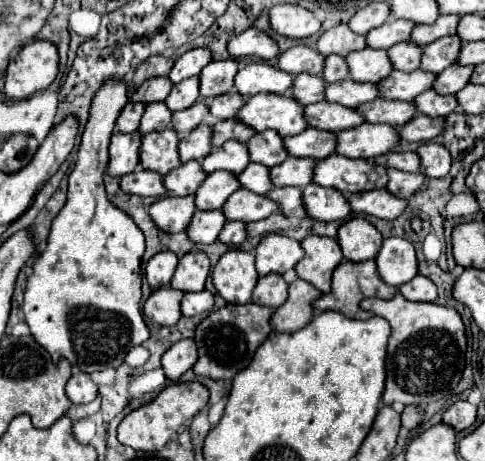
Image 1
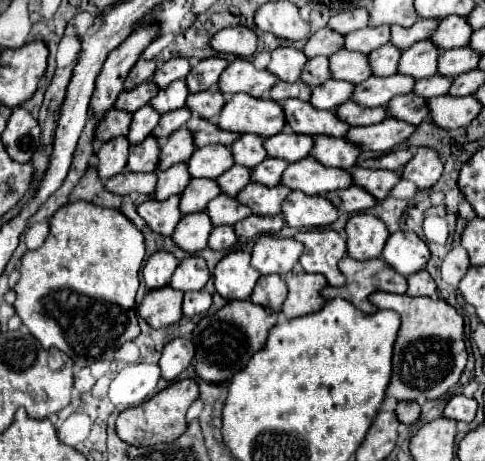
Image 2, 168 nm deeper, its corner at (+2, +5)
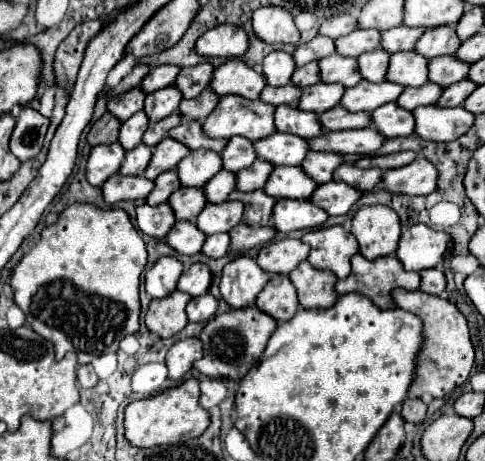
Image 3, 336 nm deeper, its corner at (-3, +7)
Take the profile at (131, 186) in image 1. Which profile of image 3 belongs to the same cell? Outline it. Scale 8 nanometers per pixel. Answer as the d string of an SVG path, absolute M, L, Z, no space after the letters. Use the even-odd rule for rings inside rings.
M115 173L109 177L109 181L103 183L101 191L103 191L105 203L117 203L117 201L125 201L125 199L131 199L131 201L145 199L153 191L153 187L155 187L155 183L147 181L145 177Z

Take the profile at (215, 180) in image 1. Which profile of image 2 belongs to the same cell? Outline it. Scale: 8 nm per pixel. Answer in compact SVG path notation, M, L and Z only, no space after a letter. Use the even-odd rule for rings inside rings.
M190 179L188 187L180 195L180 211L182 213L196 213L204 211L206 203L220 195L216 181L212 179Z

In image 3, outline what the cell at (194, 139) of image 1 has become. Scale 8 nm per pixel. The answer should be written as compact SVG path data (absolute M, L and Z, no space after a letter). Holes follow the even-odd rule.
M171 137L163 139L159 145L155 145L155 151L153 151L153 157L151 157L151 165L147 165L145 177L147 179L157 179L157 175L161 175L163 171L175 169L175 165L179 165L179 161L187 153L189 153L189 149L183 143L177 143Z

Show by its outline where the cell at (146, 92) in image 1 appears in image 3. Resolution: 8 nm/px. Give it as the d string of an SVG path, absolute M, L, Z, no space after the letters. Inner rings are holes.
M133 89L129 93L123 95L115 95L109 99L107 109L119 119L119 121L127 121L133 113L143 109L143 101L145 101L147 93L143 89Z

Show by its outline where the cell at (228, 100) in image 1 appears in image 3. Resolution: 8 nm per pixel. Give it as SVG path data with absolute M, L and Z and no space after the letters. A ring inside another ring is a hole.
M205 89L195 99L183 99L181 105L179 105L179 113L183 117L195 119L195 121L203 121L203 117L207 117L215 109L217 103L219 103L219 95L211 93L211 89Z

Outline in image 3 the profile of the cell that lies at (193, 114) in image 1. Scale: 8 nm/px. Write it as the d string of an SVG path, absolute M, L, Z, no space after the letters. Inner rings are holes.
M173 113L171 117L165 117L163 121L151 123L151 125L149 125L149 129L147 129L147 131L145 131L145 135L143 135L143 143L147 143L147 145L155 147L157 143L161 143L161 141L167 137L167 133L169 133L175 125L181 125L181 123L183 123L181 113Z

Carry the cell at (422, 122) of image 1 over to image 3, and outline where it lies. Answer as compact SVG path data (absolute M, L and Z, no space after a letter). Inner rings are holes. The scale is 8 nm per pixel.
M365 127L347 131L325 131L321 137L311 139L307 143L313 151L333 151L341 155L375 155L385 143L385 137L377 129Z

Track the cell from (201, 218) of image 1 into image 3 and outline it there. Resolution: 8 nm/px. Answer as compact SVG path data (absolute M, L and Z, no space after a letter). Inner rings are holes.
M177 221L167 235L167 243L183 255L199 253L205 239L207 239L207 235L191 221Z

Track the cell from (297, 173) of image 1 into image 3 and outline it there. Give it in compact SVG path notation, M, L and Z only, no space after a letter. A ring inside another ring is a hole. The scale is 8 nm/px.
M255 161L251 167L239 171L237 175L237 189L239 191L255 191L255 189L263 189L263 185L267 183L267 177L271 175L273 165L267 165L267 161Z

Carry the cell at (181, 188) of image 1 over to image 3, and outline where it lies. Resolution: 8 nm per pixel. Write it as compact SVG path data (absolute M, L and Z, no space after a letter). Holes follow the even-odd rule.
M175 169L167 171L167 173L161 173L157 179L155 179L155 189L151 191L151 195L147 197L147 203L149 205L159 205L163 201L167 201L171 197L171 193L175 189L179 189L179 177L175 173Z

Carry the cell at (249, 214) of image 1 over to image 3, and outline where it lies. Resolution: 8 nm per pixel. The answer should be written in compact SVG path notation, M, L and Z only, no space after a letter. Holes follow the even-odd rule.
M225 201L225 203L207 203L197 217L197 227L205 235L231 231L243 217L243 203Z

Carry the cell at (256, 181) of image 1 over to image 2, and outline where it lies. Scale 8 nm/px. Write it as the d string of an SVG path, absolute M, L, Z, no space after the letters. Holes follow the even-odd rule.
M230 167L226 173L222 173L222 177L216 179L220 191L230 197L234 197L242 187L246 187L248 181L250 181L250 171L246 171L246 167Z

